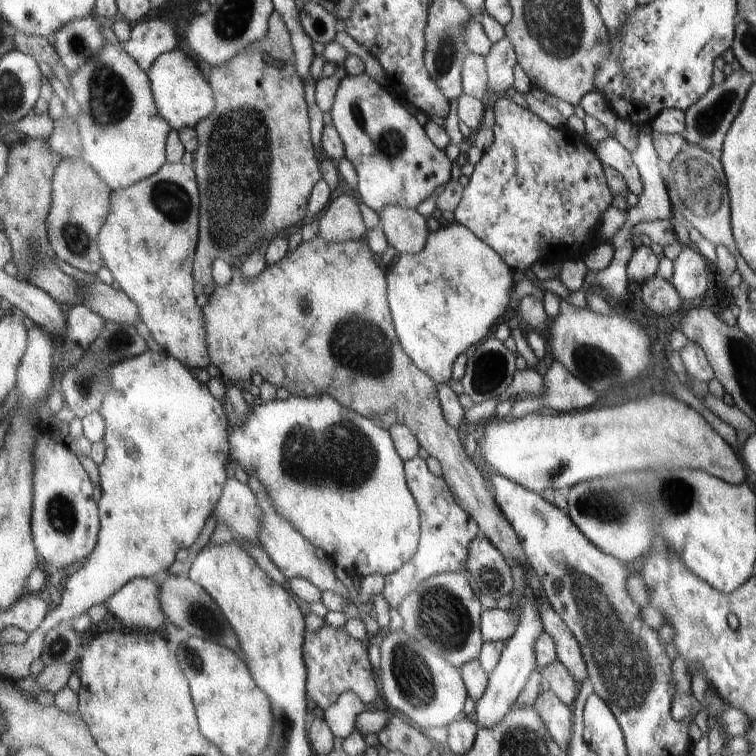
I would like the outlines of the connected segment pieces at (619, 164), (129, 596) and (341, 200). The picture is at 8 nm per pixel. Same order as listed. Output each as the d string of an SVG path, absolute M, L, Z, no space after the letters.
M607 137L600 140L593 151L602 165L610 166L624 178L630 193L640 196L642 193L640 176L626 149L615 139Z
M138 578L126 584L106 602L108 609L127 626L127 628L147 628L148 631L163 633L169 622L160 601L159 579Z
M340 194L333 199L319 219L319 234L333 242L364 240L368 228L359 202L356 195Z

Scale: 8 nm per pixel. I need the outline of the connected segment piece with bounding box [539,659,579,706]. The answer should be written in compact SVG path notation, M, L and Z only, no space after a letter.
M555 659L549 666L539 672L548 682L548 688L553 691L555 697L567 706L573 704L579 689L578 682L571 673Z

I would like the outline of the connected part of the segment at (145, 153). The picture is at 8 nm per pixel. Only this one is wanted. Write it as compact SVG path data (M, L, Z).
M107 43L78 73L71 74L71 84L73 96L81 106L75 117L84 146L81 158L99 173L113 193L129 188L163 168L168 162L165 145L174 128L160 113L149 74L121 45Z

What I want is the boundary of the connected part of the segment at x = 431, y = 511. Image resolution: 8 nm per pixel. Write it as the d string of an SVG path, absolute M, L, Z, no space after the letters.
M417 456L405 461L405 465L408 485L418 502L422 533L415 556L397 572L385 576L386 583L382 595L395 610L398 610L400 602L409 593L412 593L412 590L415 590L421 581L441 573L456 572L466 574L471 541L475 537L482 535L478 522L471 518L471 515L467 514L466 510L463 510L462 505L451 492L446 479L439 478L430 469L426 460Z

